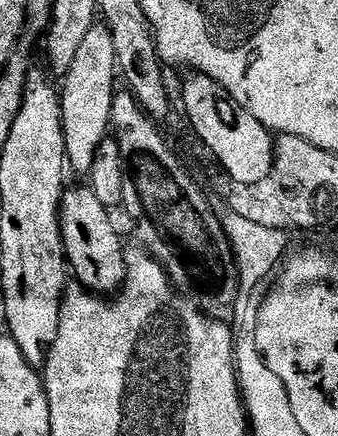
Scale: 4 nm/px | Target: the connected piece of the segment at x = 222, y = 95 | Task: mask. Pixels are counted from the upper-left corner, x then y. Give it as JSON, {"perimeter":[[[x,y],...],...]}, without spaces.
{"perimeter":[[[188,74],[184,80],[184,112],[196,136],[212,151],[212,156],[224,167],[232,184],[256,183],[269,179],[276,153],[273,133],[254,114],[247,112],[214,78]]]}

